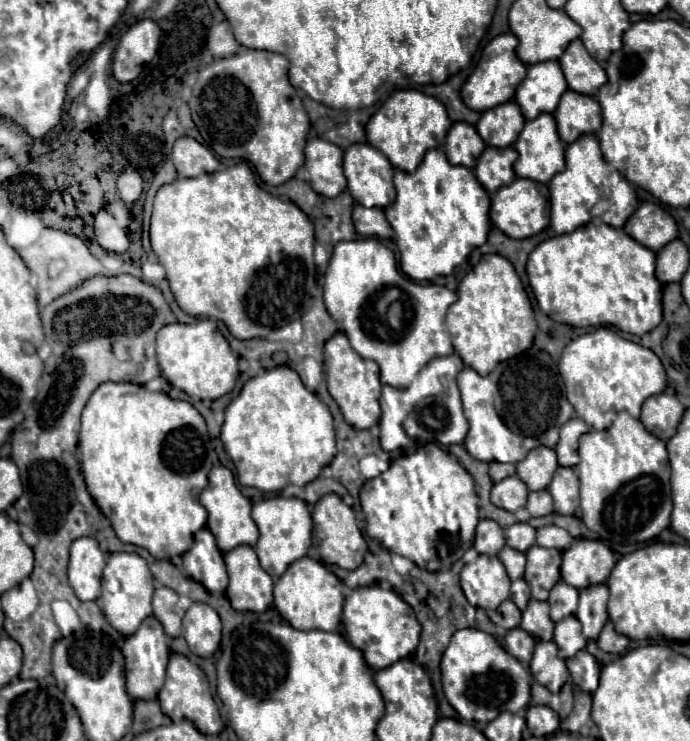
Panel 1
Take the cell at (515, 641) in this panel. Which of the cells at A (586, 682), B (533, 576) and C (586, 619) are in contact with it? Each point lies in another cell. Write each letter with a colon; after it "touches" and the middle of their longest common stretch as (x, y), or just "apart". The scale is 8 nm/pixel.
A: apart
B: apart
C: apart

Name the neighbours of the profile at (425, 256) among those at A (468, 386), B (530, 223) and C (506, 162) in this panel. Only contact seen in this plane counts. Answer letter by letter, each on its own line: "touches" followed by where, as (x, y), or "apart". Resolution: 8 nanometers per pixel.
A: apart
B: touches (489, 210)
C: touches (480, 182)

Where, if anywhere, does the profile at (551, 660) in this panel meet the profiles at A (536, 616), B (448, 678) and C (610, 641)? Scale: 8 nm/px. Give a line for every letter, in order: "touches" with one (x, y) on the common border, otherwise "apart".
A: touches (544, 640)
B: touches (531, 672)
C: apart

